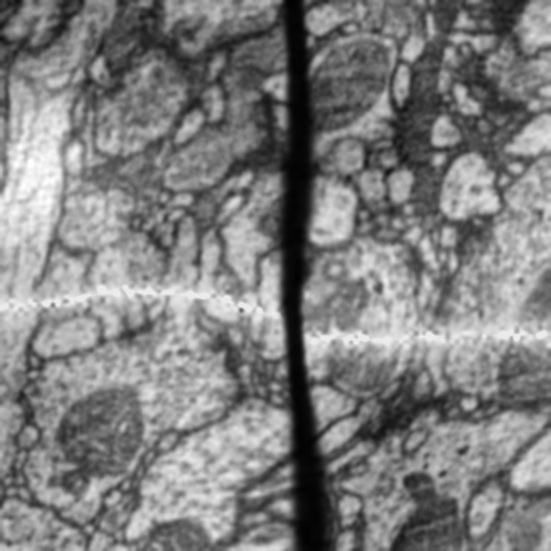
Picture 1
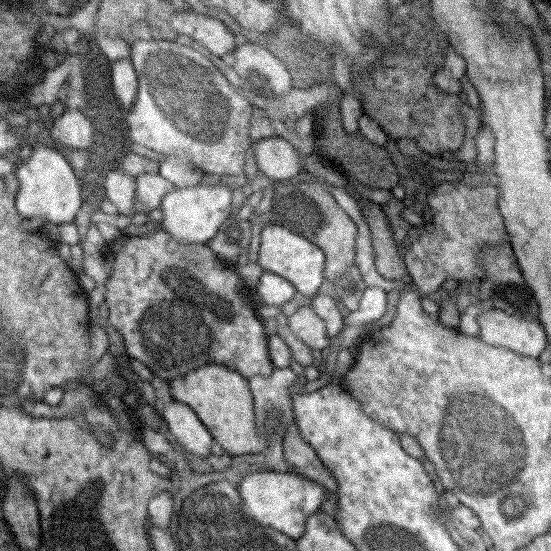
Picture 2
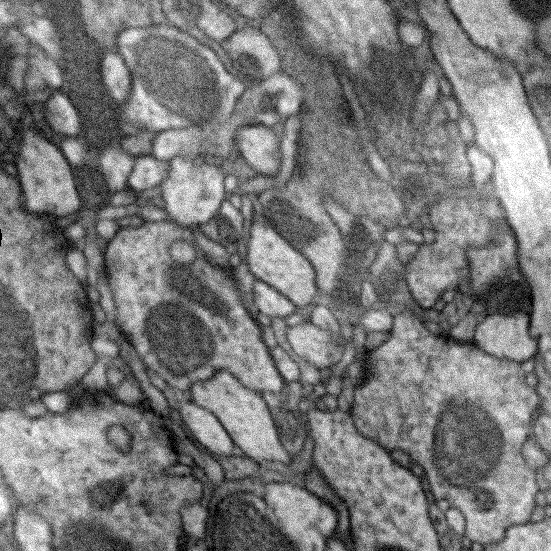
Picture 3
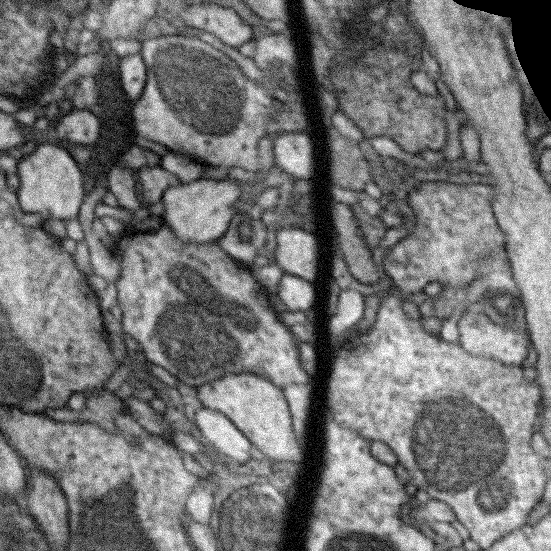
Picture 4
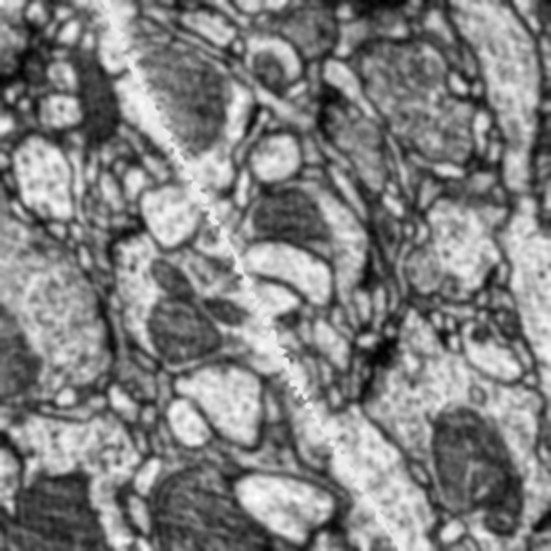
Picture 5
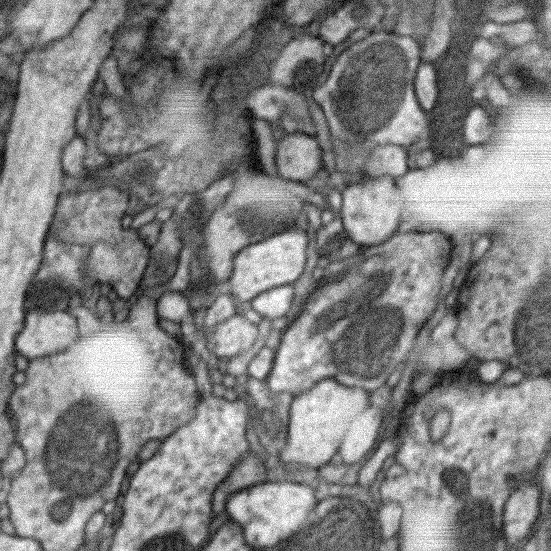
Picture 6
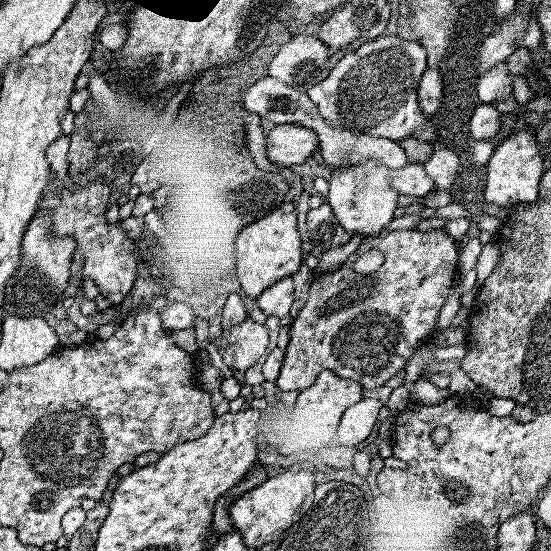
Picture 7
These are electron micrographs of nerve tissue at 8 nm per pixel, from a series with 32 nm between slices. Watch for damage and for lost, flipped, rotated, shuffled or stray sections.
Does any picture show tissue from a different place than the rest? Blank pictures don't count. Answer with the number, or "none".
none

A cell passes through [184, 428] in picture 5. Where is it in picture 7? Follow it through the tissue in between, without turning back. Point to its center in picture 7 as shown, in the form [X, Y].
[356, 425]

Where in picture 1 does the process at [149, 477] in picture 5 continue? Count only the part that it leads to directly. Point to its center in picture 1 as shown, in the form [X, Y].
[350, 509]

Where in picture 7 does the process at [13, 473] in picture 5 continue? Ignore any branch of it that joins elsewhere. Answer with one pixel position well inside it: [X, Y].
[517, 537]

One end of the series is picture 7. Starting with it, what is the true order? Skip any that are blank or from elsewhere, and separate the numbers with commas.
7, 3, 6, 1, 2, 4, 5

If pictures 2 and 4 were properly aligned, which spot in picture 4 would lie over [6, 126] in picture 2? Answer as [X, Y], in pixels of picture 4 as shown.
[11, 123]

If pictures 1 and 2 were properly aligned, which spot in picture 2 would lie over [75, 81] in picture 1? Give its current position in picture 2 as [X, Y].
[477, 76]

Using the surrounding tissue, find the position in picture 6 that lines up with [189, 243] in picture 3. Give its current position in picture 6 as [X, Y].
[368, 260]

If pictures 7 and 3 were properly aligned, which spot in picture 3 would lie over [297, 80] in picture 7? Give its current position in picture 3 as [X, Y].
[253, 74]

